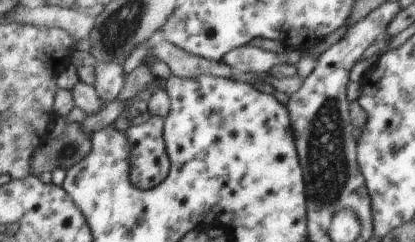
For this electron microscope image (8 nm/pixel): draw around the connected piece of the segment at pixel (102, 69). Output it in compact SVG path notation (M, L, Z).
M99 63L95 68L94 86L103 107L115 102L125 85L127 73L123 71L123 66L121 63Z

